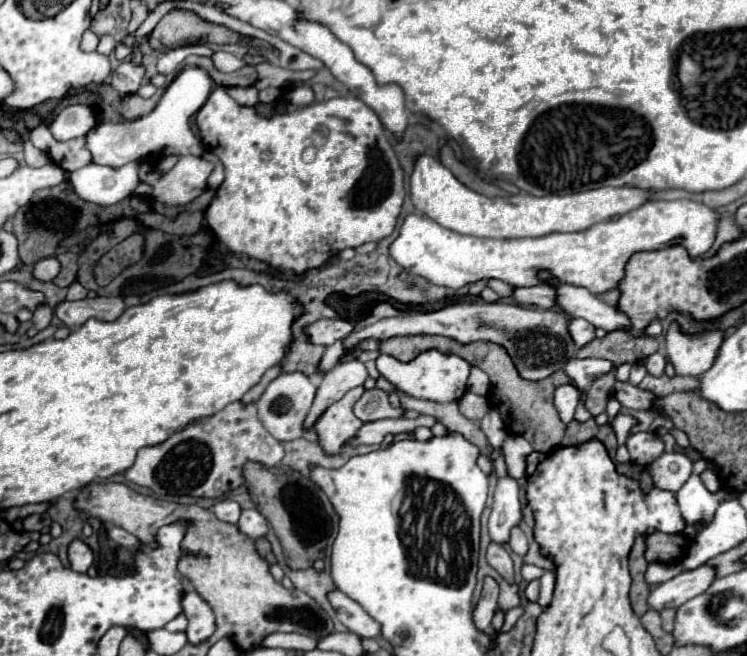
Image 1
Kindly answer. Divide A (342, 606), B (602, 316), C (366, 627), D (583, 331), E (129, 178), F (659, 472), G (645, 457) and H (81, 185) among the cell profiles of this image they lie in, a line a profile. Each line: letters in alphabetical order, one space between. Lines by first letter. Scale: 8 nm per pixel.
A C
B
D
E H
F
G

